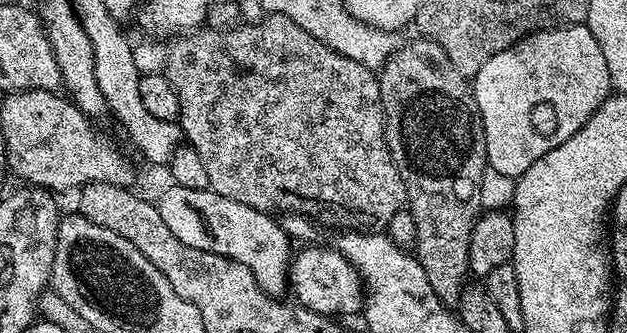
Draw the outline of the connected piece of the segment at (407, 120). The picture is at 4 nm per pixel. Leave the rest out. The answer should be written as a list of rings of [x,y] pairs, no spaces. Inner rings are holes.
[[[416,39],[410,45],[402,44],[391,60],[379,71],[381,102],[385,112],[385,138],[391,159],[403,179],[408,209],[415,215],[419,239],[415,256],[427,271],[435,295],[446,307],[461,300],[469,272],[469,244],[471,231],[482,212],[481,184],[489,164],[487,143],[479,107],[473,98],[470,82],[453,66],[439,43]]]

